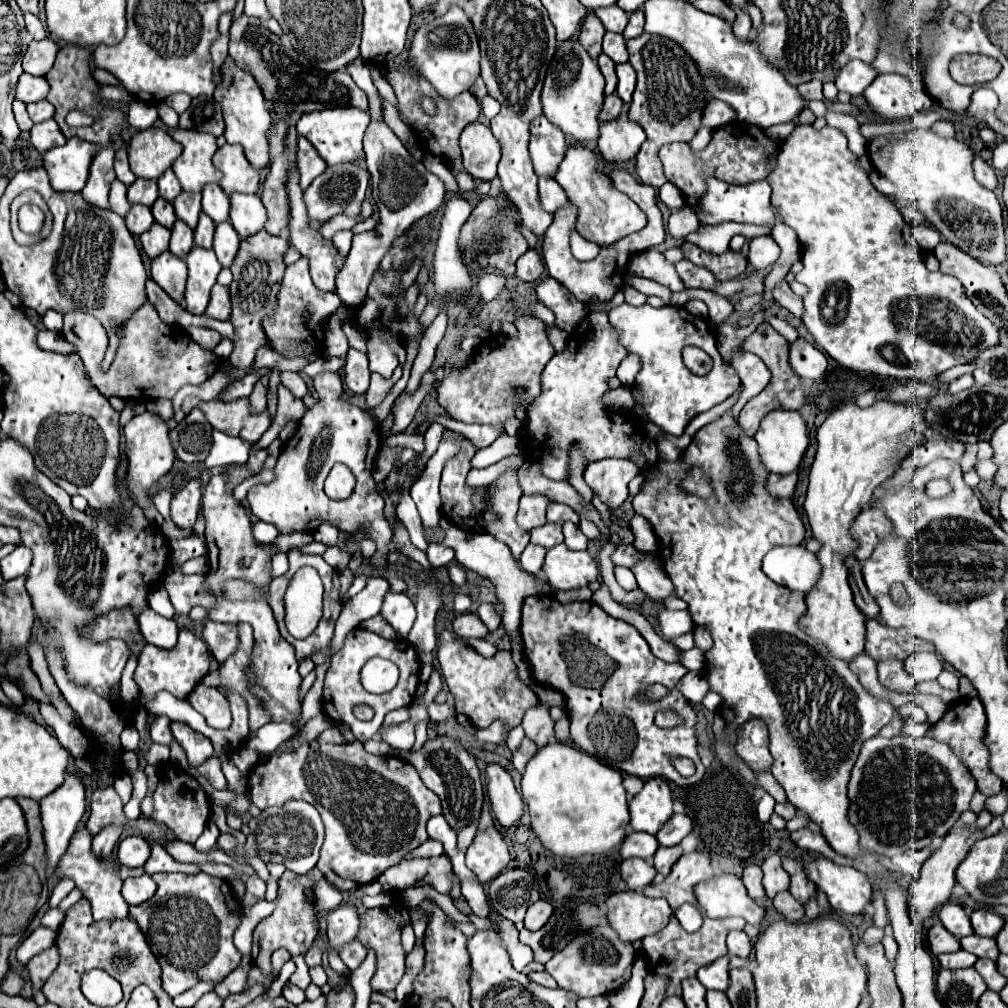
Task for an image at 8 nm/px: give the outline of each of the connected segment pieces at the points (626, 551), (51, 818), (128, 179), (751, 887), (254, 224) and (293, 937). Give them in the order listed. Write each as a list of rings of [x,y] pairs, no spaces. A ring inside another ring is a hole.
[[[617,546],[617,552],[613,552],[613,564],[631,568],[633,562],[635,562],[633,554],[635,554],[635,548],[633,546]]]
[[[73,772],[65,774],[65,784],[61,784],[61,788],[57,788],[55,792],[51,792],[49,796],[45,796],[41,800],[41,822],[43,822],[43,836],[45,836],[45,846],[47,846],[47,876],[53,874],[53,868],[57,866],[59,858],[63,856],[63,852],[69,846],[69,840],[73,836],[73,832],[77,830],[79,820],[85,814],[85,786],[81,782],[81,778]]]
[[[119,150],[115,154],[115,172],[117,172],[117,180],[121,180],[123,184],[133,184],[135,182],[135,174],[129,170],[129,162],[127,162],[127,152]]]
[[[751,864],[751,866],[747,866],[745,870],[743,870],[743,884],[745,884],[745,888],[747,888],[747,892],[749,892],[749,896],[755,900],[755,902],[759,902],[759,904],[763,904],[765,902],[765,890],[763,890],[763,884],[761,884],[761,878],[763,878],[763,872],[761,872],[761,868],[759,866],[755,866],[755,864]]]
[[[257,194],[231,196],[231,224],[241,238],[253,236],[265,228],[267,212]]]
[[[285,872],[279,880],[279,904],[275,908],[275,912],[267,918],[263,918],[255,932],[253,932],[253,960],[257,964],[257,968],[261,968],[261,972],[265,976],[269,976],[271,980],[275,980],[275,974],[273,974],[273,968],[271,968],[271,954],[277,948],[287,948],[293,956],[299,956],[299,954],[305,954],[307,948],[313,944],[315,936],[317,936],[317,928],[313,924],[313,916],[315,916],[315,908],[313,908],[313,892],[299,886],[299,884],[293,884],[293,878],[297,874],[293,872]]]

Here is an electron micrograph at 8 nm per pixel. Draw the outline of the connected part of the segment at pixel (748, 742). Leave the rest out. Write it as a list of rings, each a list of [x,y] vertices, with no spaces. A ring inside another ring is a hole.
[[[749,720],[737,732],[735,752],[753,770],[767,772],[773,766],[773,756],[769,752],[769,736],[763,720]]]

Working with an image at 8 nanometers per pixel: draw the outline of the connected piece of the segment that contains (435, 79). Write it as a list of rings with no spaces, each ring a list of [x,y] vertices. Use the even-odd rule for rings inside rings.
[[[451,6],[449,12],[441,18],[435,18],[433,24],[423,24],[411,42],[409,64],[413,70],[431,82],[437,94],[445,100],[453,100],[461,92],[469,90],[479,76],[479,44],[477,34],[471,28],[471,20],[457,6]]]

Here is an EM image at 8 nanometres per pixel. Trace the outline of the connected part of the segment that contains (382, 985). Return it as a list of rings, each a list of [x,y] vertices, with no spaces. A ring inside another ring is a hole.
[[[383,908],[365,910],[361,916],[361,932],[357,940],[375,952],[377,972],[371,980],[375,992],[391,992],[405,974],[405,954],[401,943],[401,928]]]

